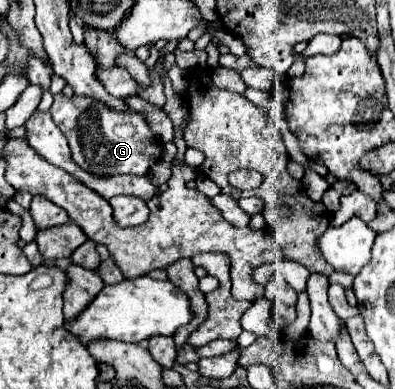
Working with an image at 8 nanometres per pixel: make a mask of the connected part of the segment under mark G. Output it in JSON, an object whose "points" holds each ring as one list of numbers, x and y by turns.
{"points":[[64,93,54,95,50,115,58,129,66,135,72,159,82,159,82,167,94,167,94,175,146,175,150,167,162,157,162,145,152,135,144,117,128,111,114,113,102,103,96,103,88,97,66,97]]}

